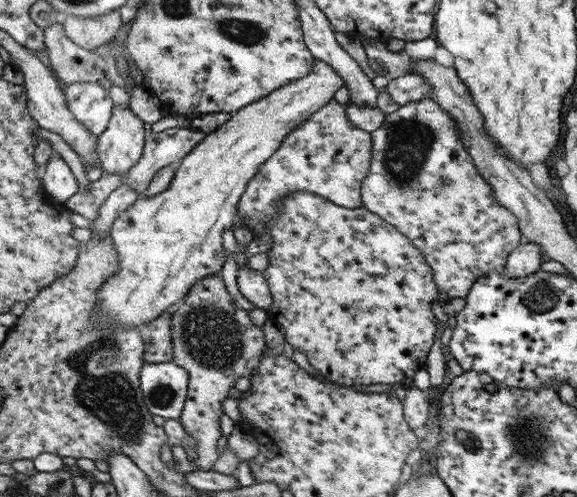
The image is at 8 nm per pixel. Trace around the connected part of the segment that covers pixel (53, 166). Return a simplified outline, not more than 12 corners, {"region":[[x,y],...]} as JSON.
{"region":[[54,154],[43,186],[58,204],[80,190],[72,168]]}

